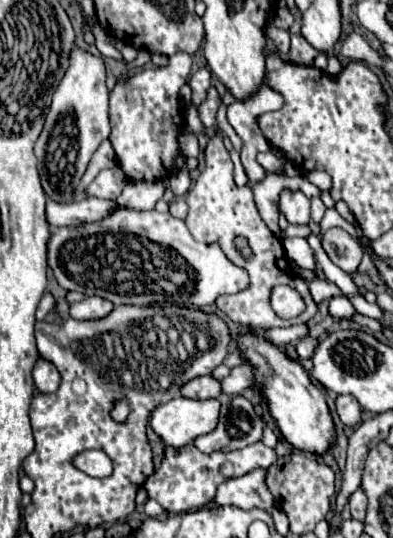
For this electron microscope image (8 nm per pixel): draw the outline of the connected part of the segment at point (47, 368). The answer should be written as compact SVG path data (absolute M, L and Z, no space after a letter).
M39 359L33 369L33 381L41 393L53 393L61 383L61 375L57 367L53 367L53 363Z

